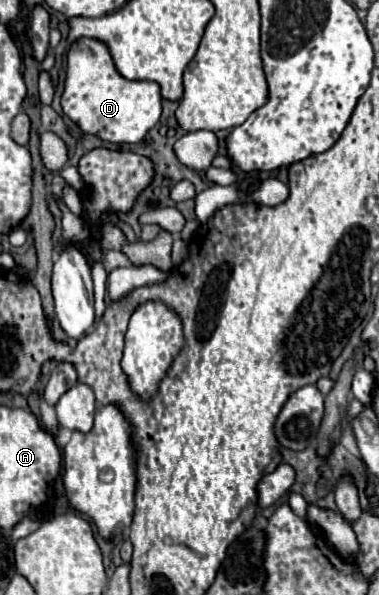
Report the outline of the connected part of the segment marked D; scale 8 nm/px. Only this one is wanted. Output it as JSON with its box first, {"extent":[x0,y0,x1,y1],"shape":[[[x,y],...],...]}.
{"extent":[62,37,162,145],"shape":[[[80,37],[70,45],[66,55],[68,69],[62,93],[62,111],[84,133],[96,135],[102,141],[124,145],[138,143],[158,123],[162,113],[160,87],[154,81],[130,81],[122,77],[110,57],[106,43],[90,37]]]}

